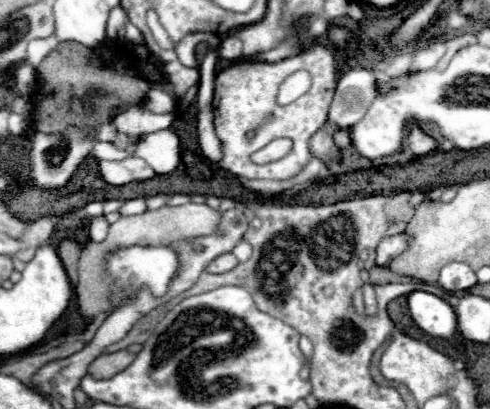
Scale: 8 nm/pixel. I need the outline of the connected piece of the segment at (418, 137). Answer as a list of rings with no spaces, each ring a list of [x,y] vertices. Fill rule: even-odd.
[[[418,128],[412,130],[412,134],[408,136],[406,142],[408,142],[410,150],[414,154],[418,154],[418,156],[424,156],[424,154],[428,154],[428,152],[434,150],[434,140],[428,134],[424,134],[422,130],[418,130]]]

